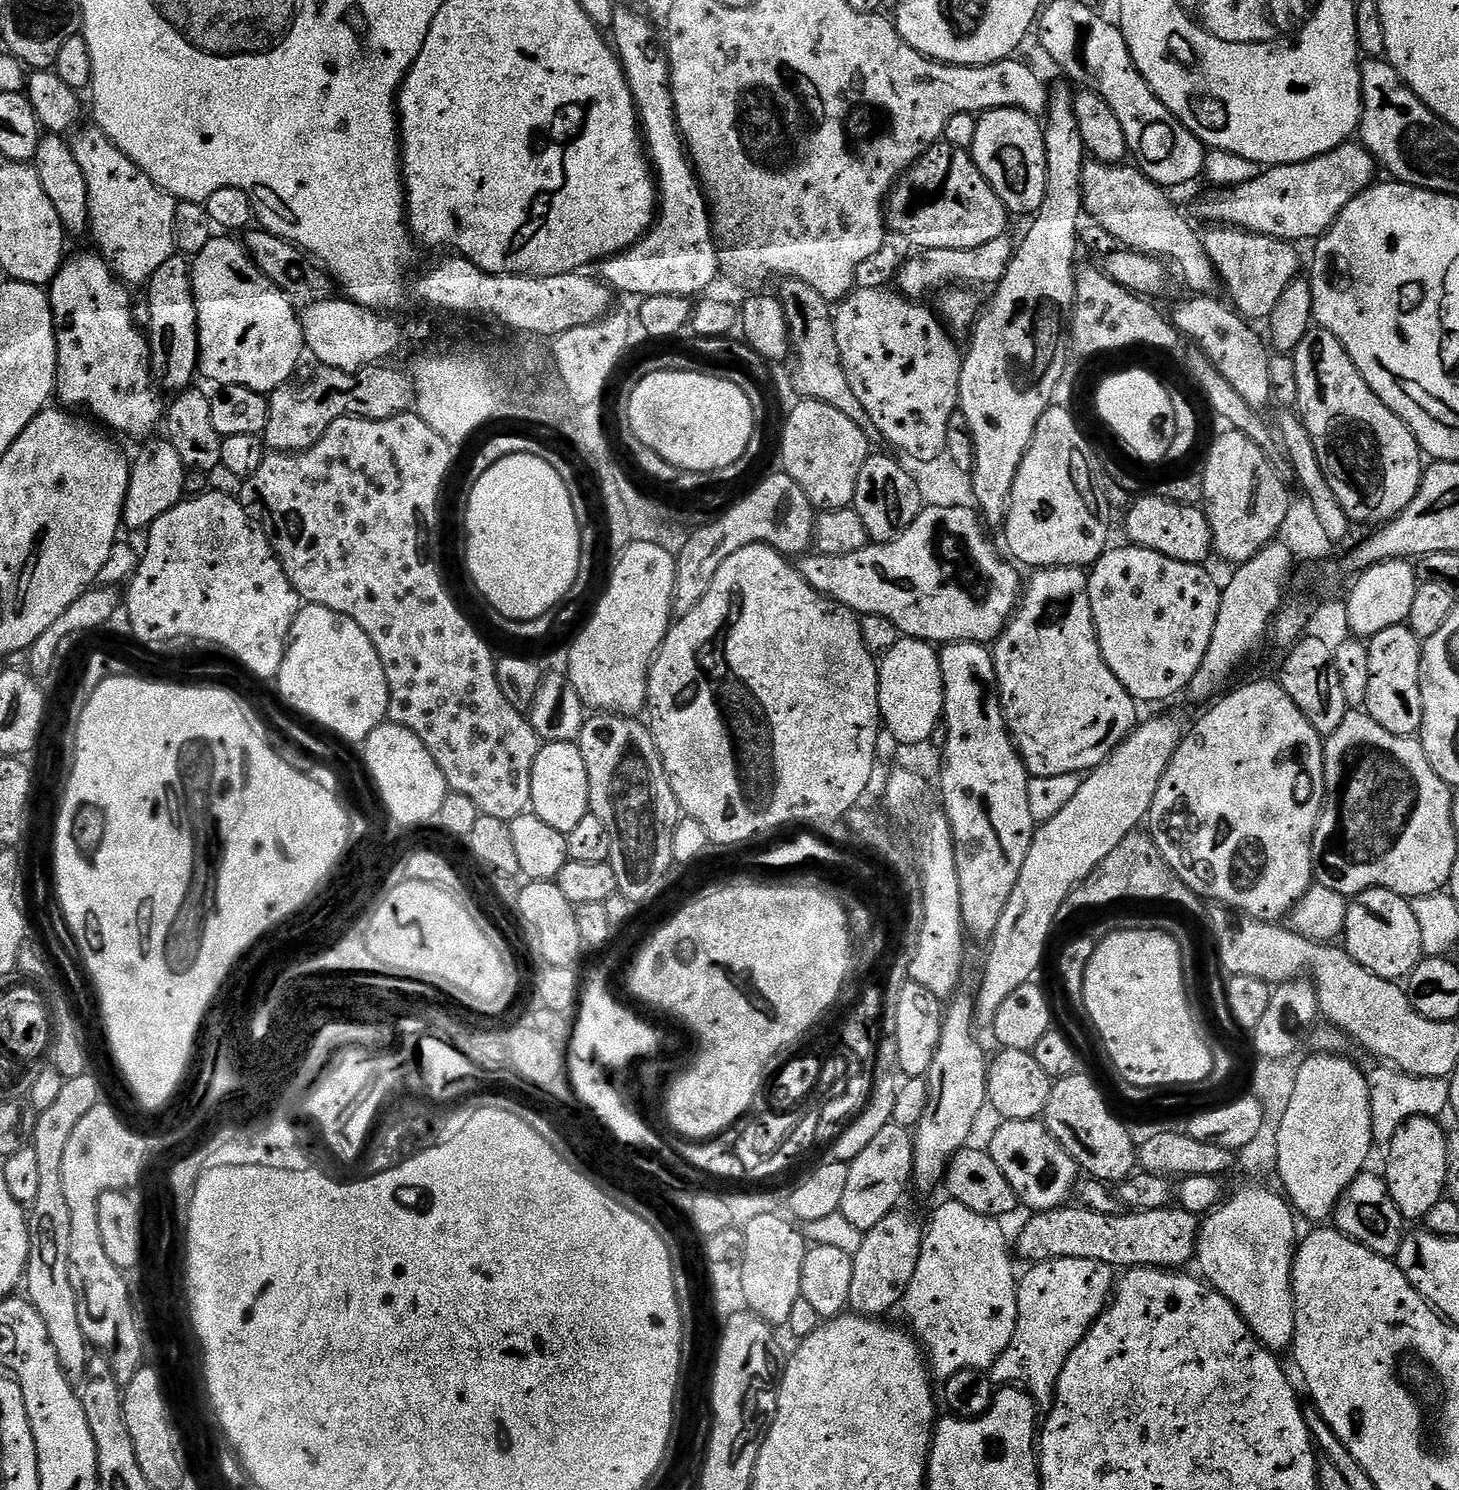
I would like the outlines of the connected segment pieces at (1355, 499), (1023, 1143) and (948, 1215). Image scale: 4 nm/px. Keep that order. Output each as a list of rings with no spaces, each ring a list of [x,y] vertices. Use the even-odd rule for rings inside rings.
[[[1309,328],[1291,357],[1294,370],[1298,370],[1298,416],[1314,442],[1322,474],[1330,482],[1334,498],[1338,498],[1353,525],[1387,524],[1410,506],[1424,476],[1426,464],[1414,434],[1370,390],[1342,342],[1325,328]]]
[[[1039,1119],[1006,1120],[997,1123],[992,1141],[986,1144],[986,1151],[998,1162],[998,1170],[1006,1174],[1006,1182],[1015,1190],[1019,1203],[1033,1213],[1049,1212],[1063,1208],[1073,1199],[1078,1183],[1078,1169],[1074,1158],[1050,1134],[1050,1130]],[[1036,1156],[1036,1164],[1028,1165],[1027,1160]]]
[[[949,1199],[935,1210],[930,1226],[928,1224],[925,1229],[918,1265],[904,1295],[902,1309],[904,1308],[904,1312],[913,1328],[911,1328],[911,1331],[915,1339],[925,1350],[929,1367],[937,1379],[940,1377],[940,1380],[947,1380],[956,1373],[966,1370],[987,1373],[998,1362],[998,1358],[1002,1358],[1006,1346],[1010,1346],[1010,1338],[1014,1338],[1014,1330],[1018,1326],[1018,1274],[1017,1272],[1015,1274],[1012,1264],[1014,1258],[1010,1247],[1010,1238],[1008,1240],[1001,1224],[1003,1223],[997,1217],[977,1214],[974,1210],[970,1210],[968,1206],[963,1206],[957,1200]]]

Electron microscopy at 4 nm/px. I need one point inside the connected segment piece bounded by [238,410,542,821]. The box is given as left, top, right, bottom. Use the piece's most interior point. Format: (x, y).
(355, 521)

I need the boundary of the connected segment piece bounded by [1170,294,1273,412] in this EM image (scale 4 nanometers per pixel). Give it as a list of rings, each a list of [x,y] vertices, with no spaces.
[[[1208,294],[1190,296],[1190,299],[1182,301],[1171,312],[1170,318],[1178,332],[1198,340],[1201,353],[1245,399],[1246,404],[1251,409],[1264,412],[1273,401],[1269,372],[1271,355],[1267,343],[1253,329],[1255,327],[1234,308],[1216,299],[1218,298]]]

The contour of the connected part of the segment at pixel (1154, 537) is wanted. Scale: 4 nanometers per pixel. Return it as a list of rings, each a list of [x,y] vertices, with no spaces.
[[[1157,494],[1144,496],[1140,501],[1138,499],[1127,509],[1128,517],[1124,520],[1124,532],[1129,536],[1131,543],[1137,548],[1149,548],[1158,554],[1166,554],[1166,558],[1174,558],[1178,562],[1187,564],[1205,563],[1204,559],[1213,555],[1212,531],[1208,525],[1208,519],[1205,518],[1203,511],[1199,507],[1176,503],[1174,501],[1164,500]]]

